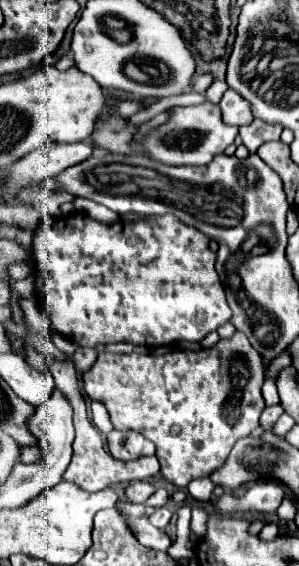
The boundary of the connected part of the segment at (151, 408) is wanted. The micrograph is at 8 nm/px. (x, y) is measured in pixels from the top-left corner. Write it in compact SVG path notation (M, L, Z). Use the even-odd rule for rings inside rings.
M239 331L231 339L221 339L217 345L199 351L177 349L163 355L115 355L103 351L97 355L93 367L81 377L81 387L87 397L105 405L115 429L137 431L155 443L161 475L177 489L185 489L193 479L209 477L217 471L225 463L235 441L259 427L259 415L265 409L261 385L263 359Z

